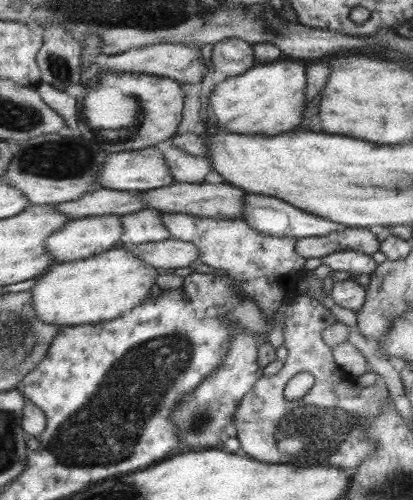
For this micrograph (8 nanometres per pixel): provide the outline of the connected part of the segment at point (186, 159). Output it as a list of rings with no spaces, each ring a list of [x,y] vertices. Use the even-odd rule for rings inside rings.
[[[172,144],[163,148],[178,182],[205,182],[206,177],[213,171],[213,167],[210,166],[211,159],[208,157],[192,155]]]

